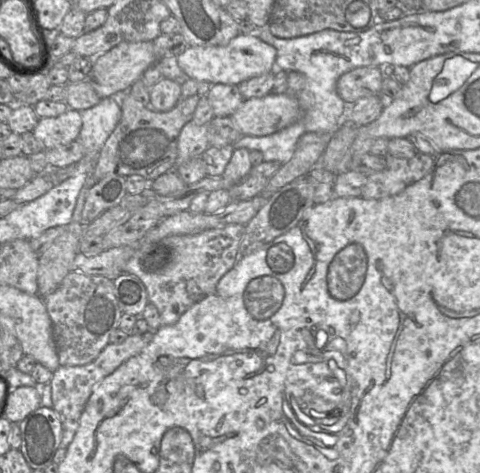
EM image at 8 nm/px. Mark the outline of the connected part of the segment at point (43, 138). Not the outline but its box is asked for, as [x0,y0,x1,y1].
[32,109,81,150]

